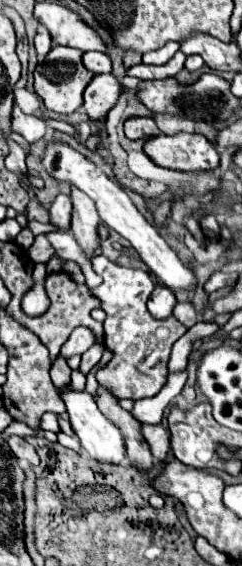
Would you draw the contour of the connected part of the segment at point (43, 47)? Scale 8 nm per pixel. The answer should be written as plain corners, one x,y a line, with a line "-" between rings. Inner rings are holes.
39,26
37,30
37,36
35,36
35,50
39,54
39,58
43,58
49,50
51,50
51,36
47,32
45,26

